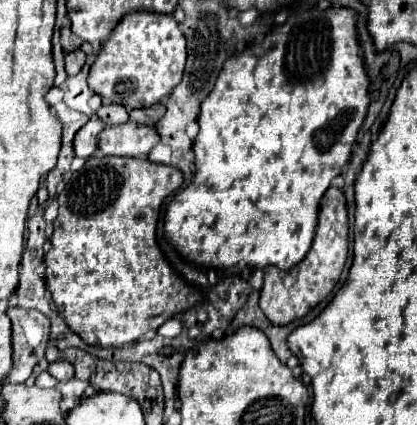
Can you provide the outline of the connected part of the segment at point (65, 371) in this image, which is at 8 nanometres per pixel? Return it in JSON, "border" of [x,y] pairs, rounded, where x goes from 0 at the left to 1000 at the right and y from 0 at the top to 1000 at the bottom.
{"border":[[[146,845],[146,849],[132,849],[118,859],[118,878],[137,892],[137,896],[165,896],[180,887],[180,868],[165,849]]]}

